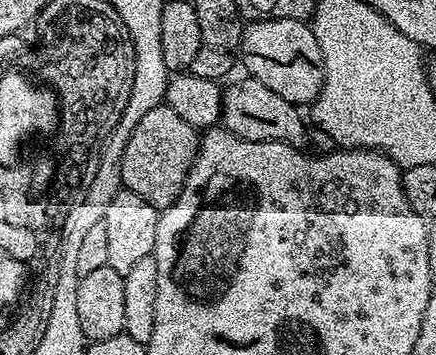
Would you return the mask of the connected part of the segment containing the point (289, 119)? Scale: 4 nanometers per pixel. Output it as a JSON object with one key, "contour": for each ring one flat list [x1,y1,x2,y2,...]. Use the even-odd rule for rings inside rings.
{"contour":[[253,78,227,83,222,93,221,123,227,132,245,140,279,140,285,144,301,145,306,136,306,124,302,121,299,105,280,98,264,82]]}

